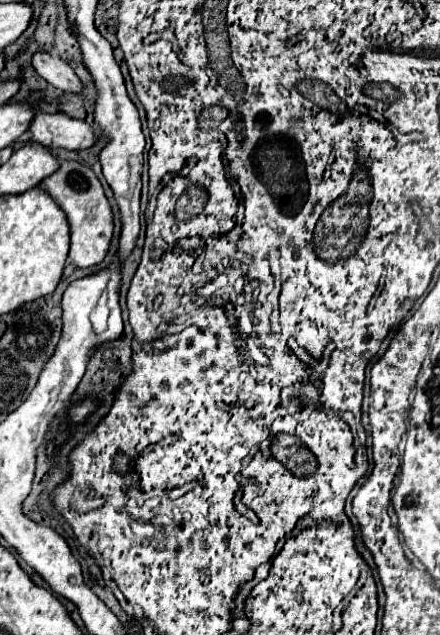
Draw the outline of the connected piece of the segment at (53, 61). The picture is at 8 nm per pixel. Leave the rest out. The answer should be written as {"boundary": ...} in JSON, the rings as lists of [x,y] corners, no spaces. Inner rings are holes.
{"boundary":[[[39,50],[33,54],[31,64],[33,64],[35,72],[41,78],[45,78],[51,86],[65,90],[65,92],[81,92],[83,90],[73,68],[65,60],[61,60],[59,56],[51,56],[51,54]]]}

